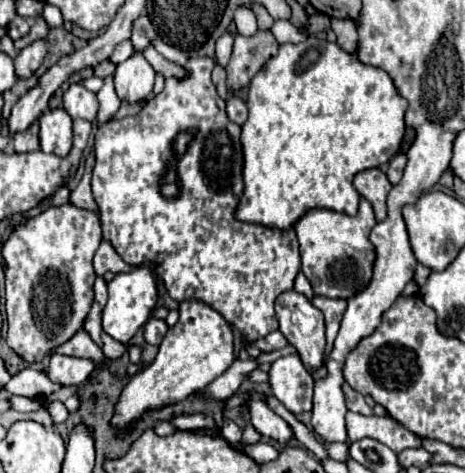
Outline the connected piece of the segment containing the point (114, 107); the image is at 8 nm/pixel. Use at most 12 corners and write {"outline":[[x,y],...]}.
{"outline":[[113,76],[97,92],[101,104],[97,126],[109,122],[121,106]]}

